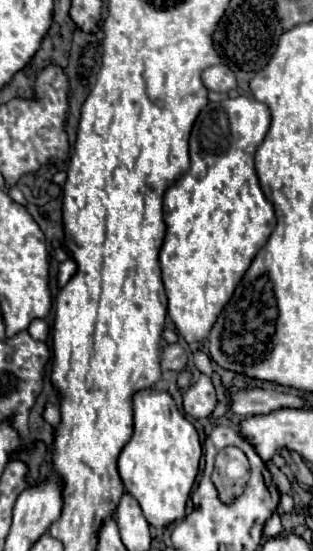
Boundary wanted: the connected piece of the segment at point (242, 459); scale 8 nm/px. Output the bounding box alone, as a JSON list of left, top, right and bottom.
[213,447,249,503]

